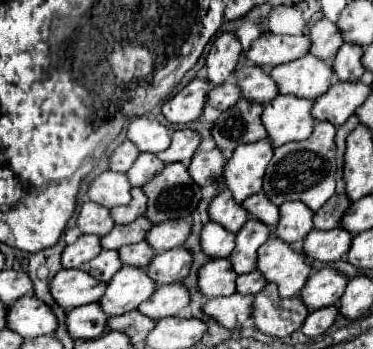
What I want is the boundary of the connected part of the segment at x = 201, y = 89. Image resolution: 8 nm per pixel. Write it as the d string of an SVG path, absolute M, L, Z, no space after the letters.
M205 77L193 79L173 99L163 103L163 115L169 123L191 123L203 113L207 93L213 85Z

